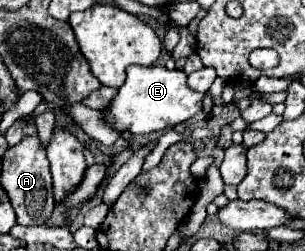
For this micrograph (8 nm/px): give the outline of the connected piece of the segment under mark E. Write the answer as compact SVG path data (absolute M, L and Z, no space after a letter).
M130 65L126 69L124 85L110 101L110 107L106 107L102 113L104 113L104 121L118 133L132 131L134 135L144 135L152 131L172 129L174 125L192 119L202 109L200 99L202 99L200 93L192 91L186 85L186 73L180 69L170 71L160 65L152 65L152 67Z

